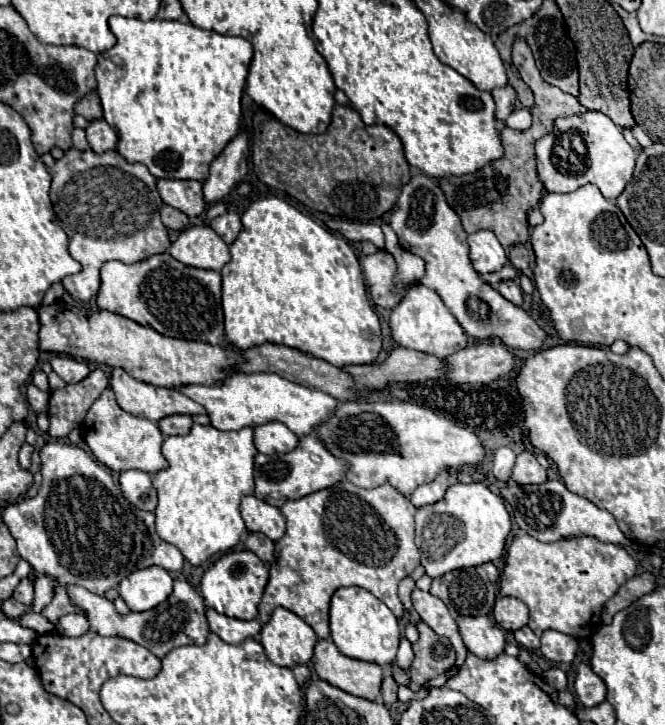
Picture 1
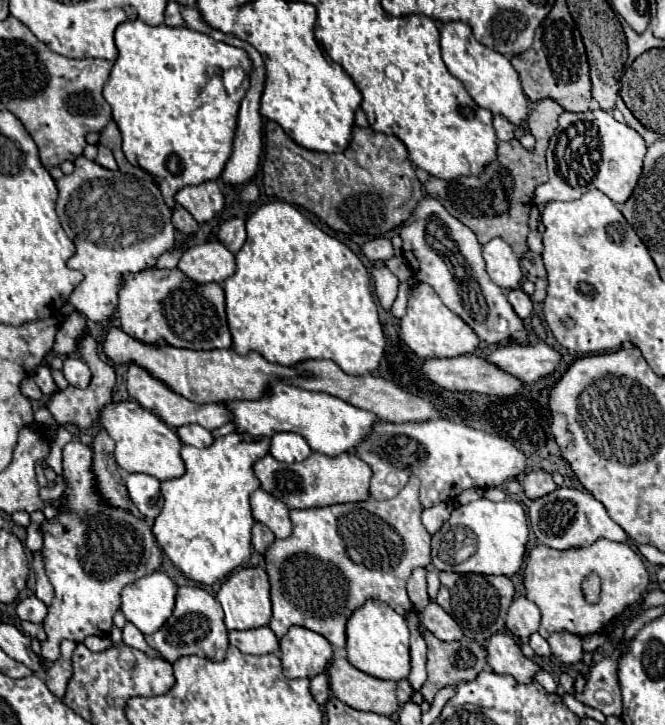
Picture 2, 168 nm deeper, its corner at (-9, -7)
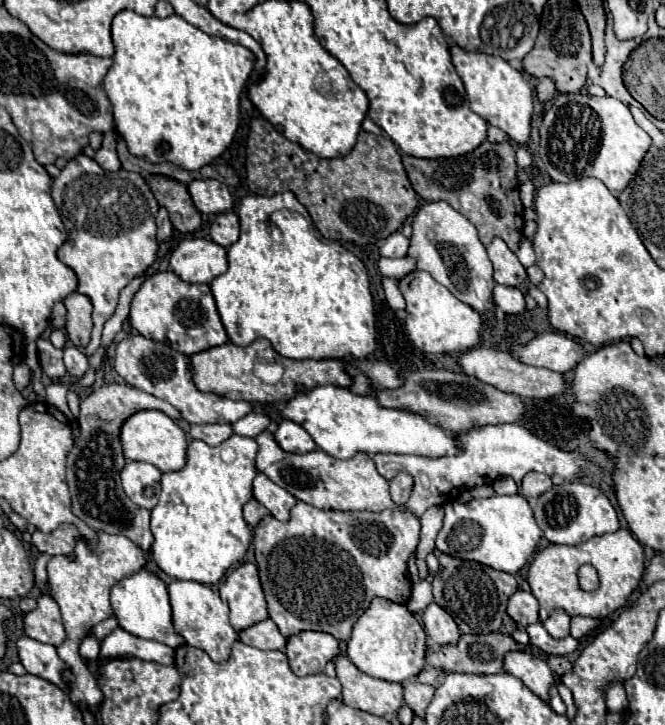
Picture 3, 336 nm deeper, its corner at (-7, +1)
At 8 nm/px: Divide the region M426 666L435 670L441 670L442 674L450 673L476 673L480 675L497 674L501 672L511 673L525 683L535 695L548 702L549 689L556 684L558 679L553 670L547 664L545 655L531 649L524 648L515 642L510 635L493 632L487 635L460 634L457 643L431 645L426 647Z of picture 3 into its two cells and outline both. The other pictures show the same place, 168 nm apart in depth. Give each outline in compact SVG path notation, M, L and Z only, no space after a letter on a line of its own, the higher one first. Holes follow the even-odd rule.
M493 632L487 635L460 634L457 643L431 645L426 647L426 666L441 670L442 674L476 673L480 675L497 674L504 672L503 658L505 653L513 650L524 650L510 635Z
M531 647L513 650L505 653L502 665L504 672L521 679L535 695L548 702L549 689L558 679L547 664L545 655Z

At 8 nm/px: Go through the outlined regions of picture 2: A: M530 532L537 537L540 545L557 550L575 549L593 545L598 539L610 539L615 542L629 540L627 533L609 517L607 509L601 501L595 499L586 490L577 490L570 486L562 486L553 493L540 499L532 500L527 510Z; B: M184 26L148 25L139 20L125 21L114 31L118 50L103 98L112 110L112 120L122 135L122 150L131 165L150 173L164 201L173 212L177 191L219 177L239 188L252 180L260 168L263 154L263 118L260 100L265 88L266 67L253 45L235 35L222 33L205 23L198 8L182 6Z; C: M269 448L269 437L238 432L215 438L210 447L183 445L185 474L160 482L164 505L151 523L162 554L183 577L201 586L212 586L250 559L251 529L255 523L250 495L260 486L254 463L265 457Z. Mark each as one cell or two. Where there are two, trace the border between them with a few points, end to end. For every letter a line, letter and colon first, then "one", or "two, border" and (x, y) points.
A: one
B: two, border (184, 26), (240, 47), (252, 67), (249, 86), (237, 111), (232, 151), (220, 176)
C: one

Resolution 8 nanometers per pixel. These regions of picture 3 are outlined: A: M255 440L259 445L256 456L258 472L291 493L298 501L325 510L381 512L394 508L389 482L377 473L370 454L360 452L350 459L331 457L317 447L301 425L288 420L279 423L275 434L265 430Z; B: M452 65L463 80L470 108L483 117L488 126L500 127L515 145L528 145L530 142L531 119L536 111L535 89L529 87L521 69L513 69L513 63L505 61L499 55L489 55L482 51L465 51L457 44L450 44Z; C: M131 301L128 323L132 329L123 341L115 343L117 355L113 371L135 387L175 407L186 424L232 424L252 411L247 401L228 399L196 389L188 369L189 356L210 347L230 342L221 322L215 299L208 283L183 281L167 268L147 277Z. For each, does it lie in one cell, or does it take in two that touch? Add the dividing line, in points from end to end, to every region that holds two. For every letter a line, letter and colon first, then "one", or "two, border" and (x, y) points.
A: two, border (274, 434), (274, 440), (286, 452), (300, 454), (318, 448)
B: one
C: two, border (133, 333), (166, 342), (178, 352), (188, 356)

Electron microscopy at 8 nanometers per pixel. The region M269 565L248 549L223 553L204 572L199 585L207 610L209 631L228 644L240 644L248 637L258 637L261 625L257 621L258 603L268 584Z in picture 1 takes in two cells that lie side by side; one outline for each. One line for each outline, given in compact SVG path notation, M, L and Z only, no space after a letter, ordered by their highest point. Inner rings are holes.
M248 549L223 553L212 566L204 572L199 585L205 606L221 615L238 620L255 620L258 614L258 603L262 599L268 584L269 565Z
M207 608L206 620L209 631L217 634L228 644L240 644L248 637L258 637L261 625L255 620L238 620Z

